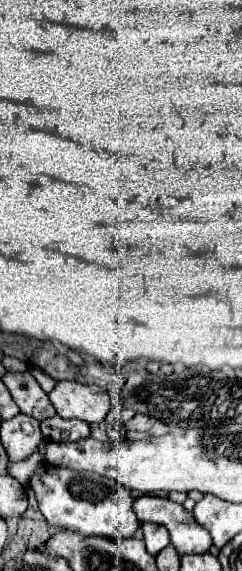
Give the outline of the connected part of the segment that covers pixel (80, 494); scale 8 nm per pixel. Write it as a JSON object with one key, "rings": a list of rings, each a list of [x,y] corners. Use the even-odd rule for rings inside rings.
{"rings":[[[44,464],[32,476],[30,486],[36,492],[44,518],[54,526],[72,528],[84,536],[104,536],[112,540],[130,538],[140,526],[132,510],[134,500],[130,492],[118,482],[112,482],[110,478],[104,478],[100,474],[64,470],[60,466]]]}

